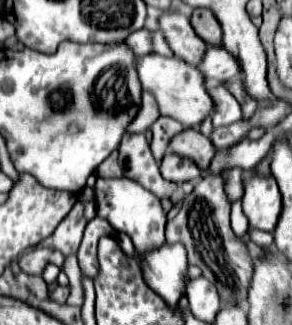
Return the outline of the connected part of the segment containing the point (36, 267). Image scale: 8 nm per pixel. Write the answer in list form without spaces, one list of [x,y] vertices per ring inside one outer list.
[[[35,246],[35,248],[31,248],[29,252],[25,252],[25,254],[19,258],[19,266],[21,266],[21,270],[27,272],[27,274],[41,274],[47,262],[57,264],[59,268],[63,268],[65,256],[63,256],[59,250],[55,250],[55,248]]]

